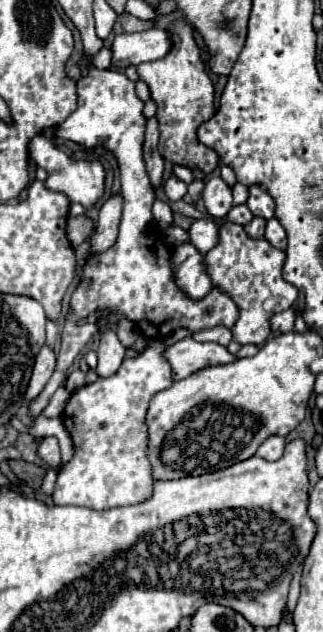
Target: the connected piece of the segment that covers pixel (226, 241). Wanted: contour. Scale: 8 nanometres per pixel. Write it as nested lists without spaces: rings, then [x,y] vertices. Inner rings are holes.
[[[223,221],[219,227],[219,241],[209,253],[205,253],[203,263],[207,267],[207,275],[211,275],[213,287],[231,295],[239,309],[239,317],[231,327],[233,339],[239,345],[263,345],[271,335],[269,317],[293,307],[297,301],[297,289],[281,277],[285,253],[277,251],[265,239],[247,237],[241,225]]]

